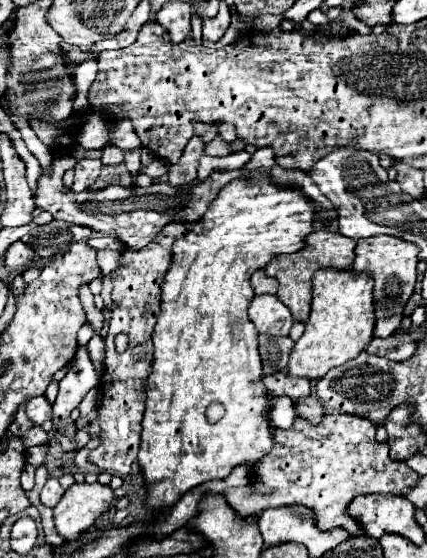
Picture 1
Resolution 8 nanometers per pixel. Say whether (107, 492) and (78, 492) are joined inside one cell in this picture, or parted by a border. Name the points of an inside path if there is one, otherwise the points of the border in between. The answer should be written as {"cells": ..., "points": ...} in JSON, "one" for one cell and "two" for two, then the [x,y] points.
{"cells":"one","points":[[92,491]]}

